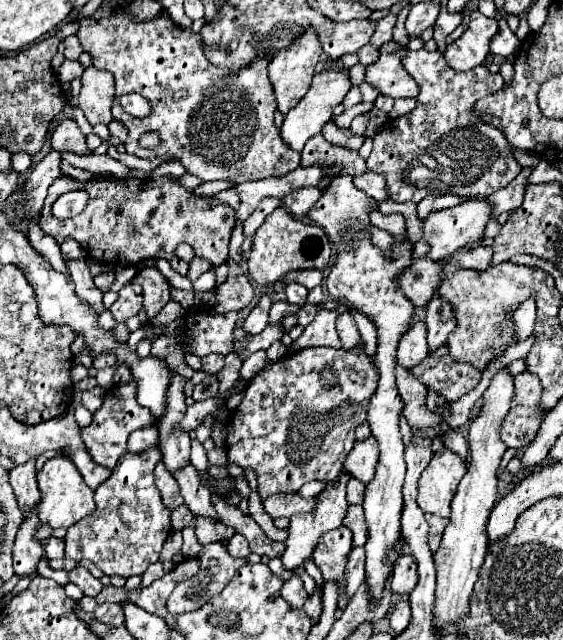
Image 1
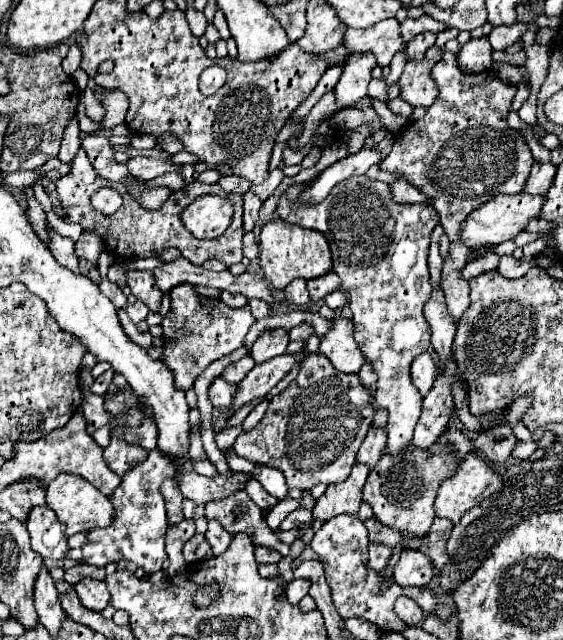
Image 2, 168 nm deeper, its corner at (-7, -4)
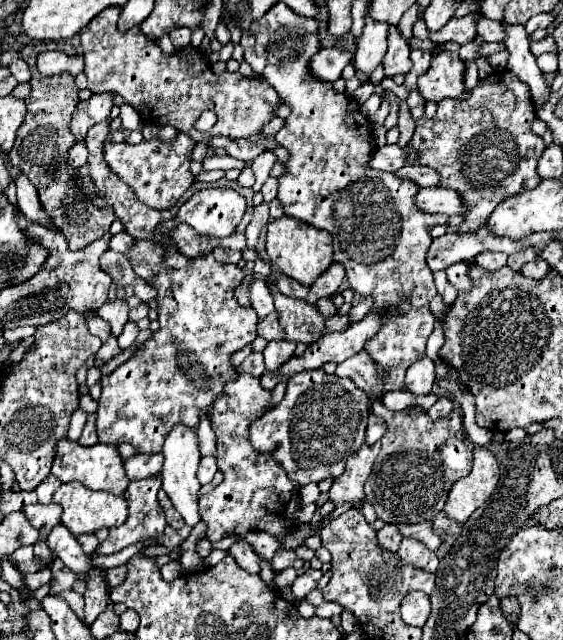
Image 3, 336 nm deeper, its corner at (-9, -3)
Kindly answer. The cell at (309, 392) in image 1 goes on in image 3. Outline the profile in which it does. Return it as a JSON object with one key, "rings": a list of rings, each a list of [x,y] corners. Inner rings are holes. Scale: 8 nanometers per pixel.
{"rings":[[[323,368],[307,370],[305,374],[297,374],[297,376],[293,376],[293,378],[287,382],[287,392],[285,392],[283,400],[281,400],[277,406],[269,408],[269,412],[267,412],[265,416],[257,418],[257,420],[249,426],[249,442],[251,442],[251,446],[253,446],[257,452],[271,454],[273,460],[285,468],[287,476],[293,478],[293,482],[297,482],[299,486],[305,486],[305,484],[309,484],[309,482],[321,482],[321,480],[325,480],[325,478],[337,478],[337,476],[343,474],[345,464],[347,464],[347,458],[349,458],[355,450],[359,450],[359,448],[363,446],[363,442],[365,442],[367,418],[369,418],[369,398],[367,398],[367,394],[365,394],[361,388],[355,386],[355,382],[351,382],[351,378],[339,378],[339,376],[335,376],[335,374],[327,374],[327,372],[323,372]]]}

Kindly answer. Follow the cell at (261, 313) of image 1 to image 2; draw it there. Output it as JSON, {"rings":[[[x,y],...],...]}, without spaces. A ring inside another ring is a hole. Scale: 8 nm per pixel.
{"rings":[[[273,329],[273,331],[267,331],[263,333],[251,347],[251,357],[257,361],[257,363],[263,363],[263,361],[269,361],[277,355],[283,355],[287,351],[287,345],[289,345],[289,339],[287,337],[287,331],[285,329]]]}

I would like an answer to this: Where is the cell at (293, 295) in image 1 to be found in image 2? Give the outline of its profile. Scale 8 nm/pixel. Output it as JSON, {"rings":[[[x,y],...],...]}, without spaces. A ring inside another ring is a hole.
{"rings":[[[295,279],[295,281],[291,281],[291,283],[285,287],[285,297],[287,297],[289,303],[307,305],[311,299],[309,299],[309,293],[307,293],[307,287],[305,287],[305,279]]]}

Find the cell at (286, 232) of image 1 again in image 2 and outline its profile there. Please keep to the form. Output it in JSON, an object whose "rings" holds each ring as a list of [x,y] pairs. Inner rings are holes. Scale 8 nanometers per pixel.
{"rings":[[[273,217],[261,227],[259,233],[259,265],[265,273],[265,279],[275,289],[285,289],[293,279],[315,279],[331,271],[331,251],[327,239],[319,231],[303,229],[299,225],[291,225],[279,217]]]}

